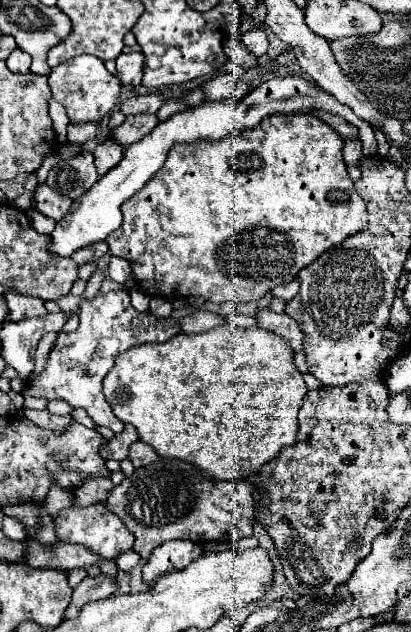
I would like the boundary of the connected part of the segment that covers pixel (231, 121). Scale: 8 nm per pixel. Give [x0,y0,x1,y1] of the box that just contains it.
[47,77,377,257]

